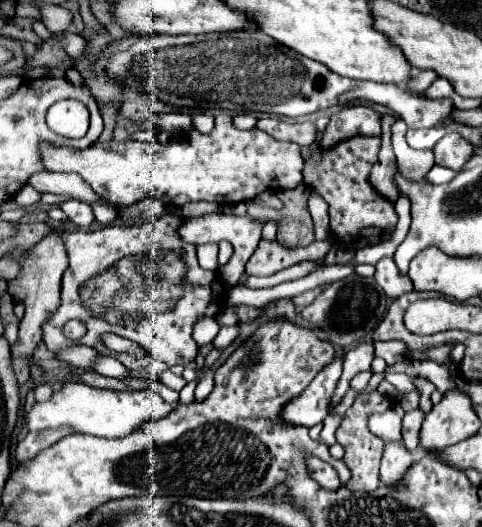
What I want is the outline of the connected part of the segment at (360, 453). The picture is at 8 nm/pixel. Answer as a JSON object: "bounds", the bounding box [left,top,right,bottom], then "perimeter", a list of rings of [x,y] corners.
{"bounds":[336,393,392,491],"perimeter":[[[368,393],[364,397],[358,397],[354,401],[354,405],[346,411],[346,415],[344,415],[344,419],[342,419],[342,423],[336,431],[336,439],[346,451],[344,463],[352,473],[352,477],[348,481],[348,489],[352,489],[352,491],[374,491],[378,487],[376,469],[380,467],[385,444],[380,438],[370,435],[370,431],[366,427],[366,419],[374,411],[386,411],[390,407],[392,407],[392,401],[388,397],[382,397],[382,395],[376,395],[376,393]]]}

